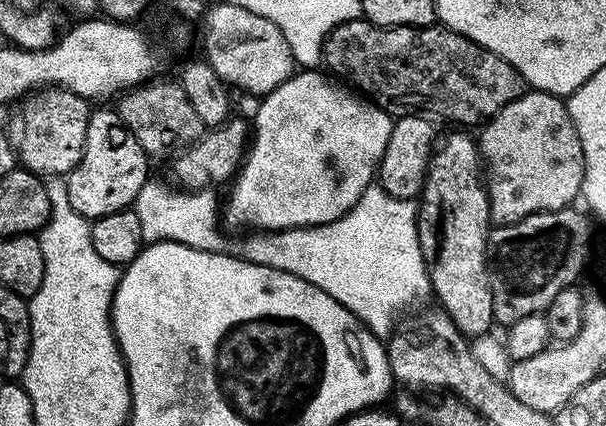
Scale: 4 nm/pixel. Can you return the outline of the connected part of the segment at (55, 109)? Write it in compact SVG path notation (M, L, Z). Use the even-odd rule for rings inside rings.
M38 89L26 103L22 136L16 139L16 155L25 170L43 177L65 177L84 153L91 104L65 89Z

